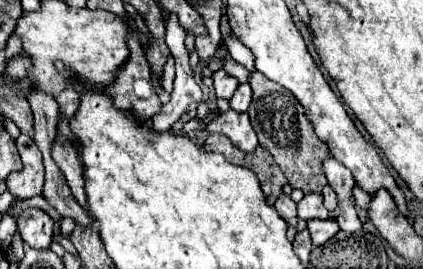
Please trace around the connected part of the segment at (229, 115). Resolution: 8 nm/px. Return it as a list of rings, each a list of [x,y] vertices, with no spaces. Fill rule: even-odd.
[[[229,109],[229,111],[221,113],[217,119],[213,119],[205,127],[205,131],[209,135],[213,135],[213,133],[227,135],[231,139],[231,143],[245,153],[251,153],[257,147],[257,135],[255,135],[255,129],[251,127],[247,113],[237,113],[233,109]]]

